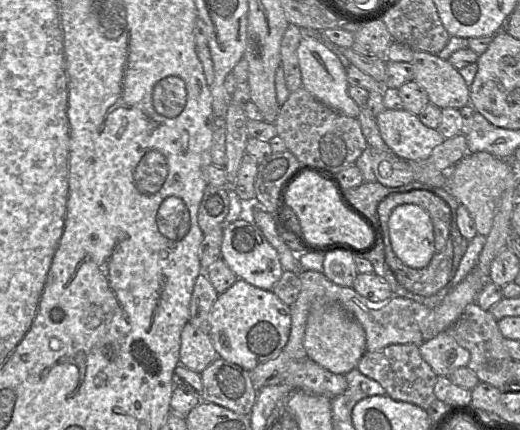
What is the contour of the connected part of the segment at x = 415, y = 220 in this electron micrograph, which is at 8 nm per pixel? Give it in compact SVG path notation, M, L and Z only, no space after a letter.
M415 204L397 206L388 220L389 239L397 257L415 269L426 267L435 254L432 220Z

